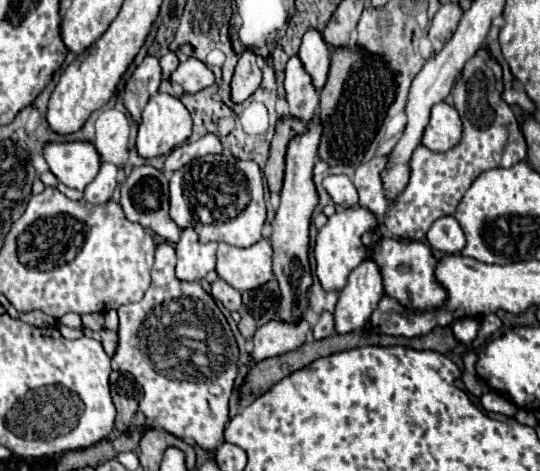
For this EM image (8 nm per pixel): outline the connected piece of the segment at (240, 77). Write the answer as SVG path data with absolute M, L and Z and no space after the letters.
M244 52L236 64L234 76L232 76L232 102L234 104L242 104L244 100L248 100L260 86L262 82L262 72L256 66L256 56L252 52Z

